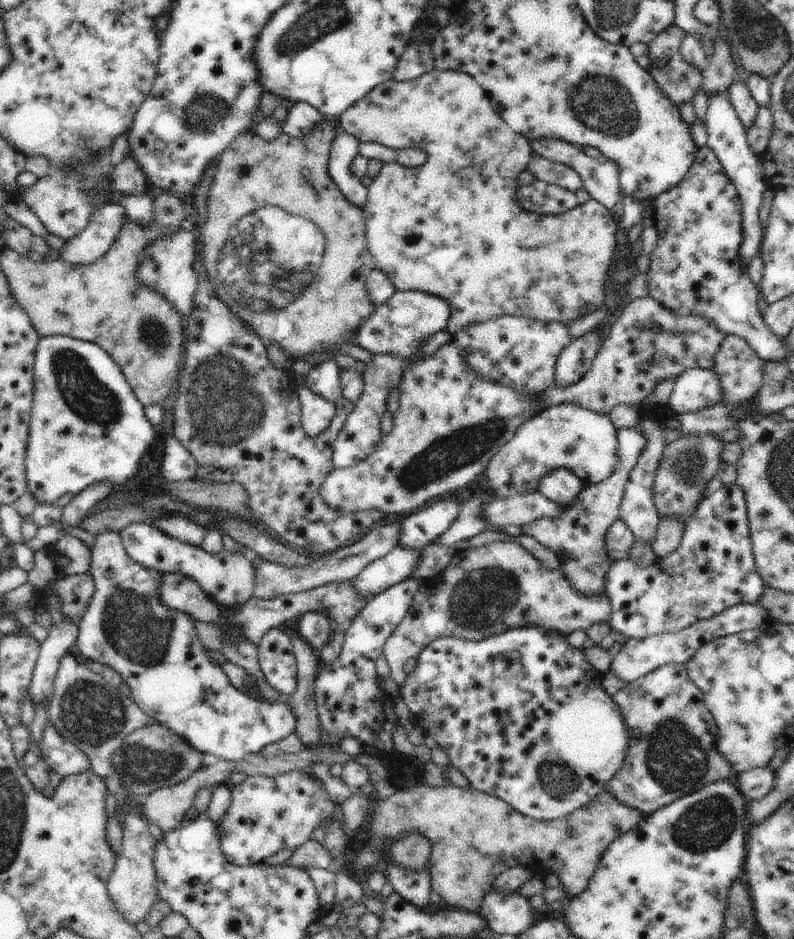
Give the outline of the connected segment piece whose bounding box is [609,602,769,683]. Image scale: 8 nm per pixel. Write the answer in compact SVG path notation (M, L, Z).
M759 602L738 603L709 619L696 621L693 625L677 633L662 633L643 639L628 639L618 654L612 658L609 672L615 674L619 679L631 683L634 679L652 672L659 666L668 663L686 664L704 643L742 631L754 631L768 619L768 611Z

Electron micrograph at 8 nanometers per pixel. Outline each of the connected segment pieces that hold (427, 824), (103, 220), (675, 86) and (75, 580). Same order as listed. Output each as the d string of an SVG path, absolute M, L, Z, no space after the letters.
M423 780L407 791L398 789L390 798L375 803L372 810L374 814L369 823L368 841L360 843L362 850L356 853L353 860L354 866L358 870L370 870L370 868L382 866L388 859L388 848L390 849L399 838L403 839L410 833L418 833L425 836L431 845L428 864L431 874L431 890L440 894L444 906L458 906L471 913L480 912L483 898L491 890L492 882L512 867L529 868L535 876L546 873L557 875L567 899L582 894L582 891L586 890L590 877L594 874L600 857L610 843L634 828L644 816L641 812L620 803L612 793L602 790L588 804L581 806L568 816L541 821L520 814L502 799L480 792L474 787L464 790L447 782L443 788L430 788Z
M103 201L90 215L86 228L67 240L54 256L73 265L92 264L108 252L127 218L122 205Z
M672 24L666 30L660 32L648 45L649 52L647 55L650 57L651 63L647 71L677 107L685 102L692 101L702 82L703 71L688 64L680 54L679 46L686 35L687 32Z
M89 572L70 575L55 580L53 586L51 592L60 598L59 605L63 618L69 617L76 626L80 626L79 622L93 599L95 591L93 576Z

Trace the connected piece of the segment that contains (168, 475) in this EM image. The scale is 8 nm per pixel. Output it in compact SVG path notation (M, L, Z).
M176 437L168 438L161 465L162 476L169 482L189 481L195 478L197 469L194 457Z

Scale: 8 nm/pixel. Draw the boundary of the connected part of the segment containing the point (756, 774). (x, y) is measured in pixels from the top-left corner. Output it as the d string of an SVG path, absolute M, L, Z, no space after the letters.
M756 767L734 775L736 788L745 796L748 804L762 800L774 786L775 773L768 767Z

